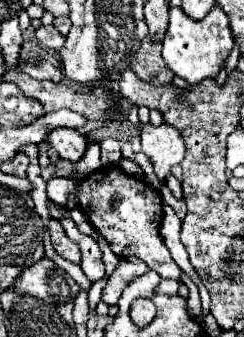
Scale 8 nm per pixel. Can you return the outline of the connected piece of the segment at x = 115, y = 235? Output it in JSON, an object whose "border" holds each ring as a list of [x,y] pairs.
{"border":[[[102,168],[82,180],[69,180],[69,178],[53,178],[47,184],[49,200],[57,202],[67,200],[67,196],[75,192],[79,196],[79,208],[91,226],[109,242],[111,250],[119,258],[137,256],[141,258],[151,270],[155,270],[161,278],[173,278],[179,282],[181,268],[173,262],[167,246],[161,240],[159,226],[163,220],[161,212],[161,196],[155,188],[147,182],[137,180],[119,168]]]}

